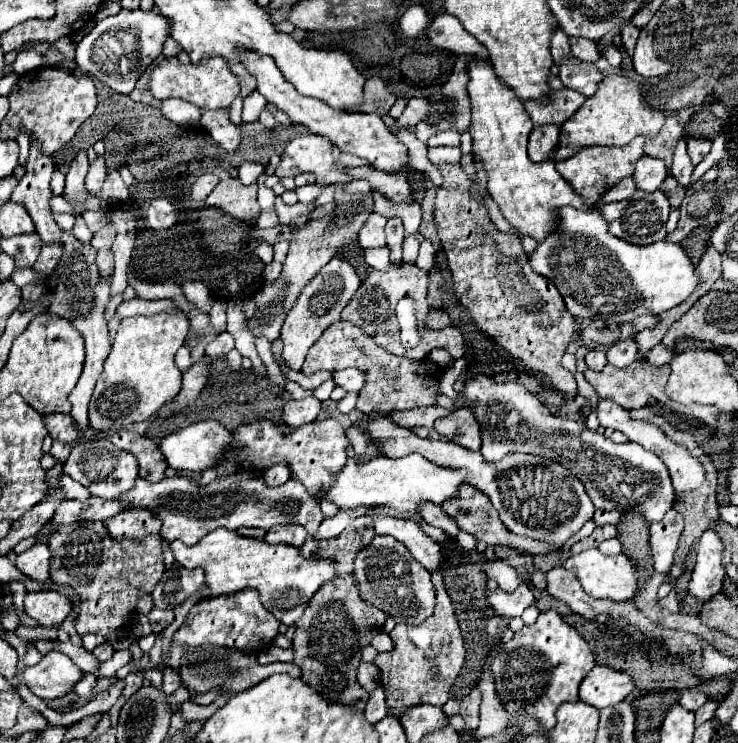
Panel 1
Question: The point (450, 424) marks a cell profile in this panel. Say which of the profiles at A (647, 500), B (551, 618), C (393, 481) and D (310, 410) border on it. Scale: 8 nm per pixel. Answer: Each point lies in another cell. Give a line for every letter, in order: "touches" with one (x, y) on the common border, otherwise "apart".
A: touches (479, 427)
B: apart
C: apart
D: apart

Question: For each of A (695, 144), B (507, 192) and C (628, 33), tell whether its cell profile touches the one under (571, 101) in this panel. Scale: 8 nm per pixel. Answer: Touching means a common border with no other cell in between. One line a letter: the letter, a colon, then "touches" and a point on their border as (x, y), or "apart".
A: apart
B: touches (528, 115)
C: apart

